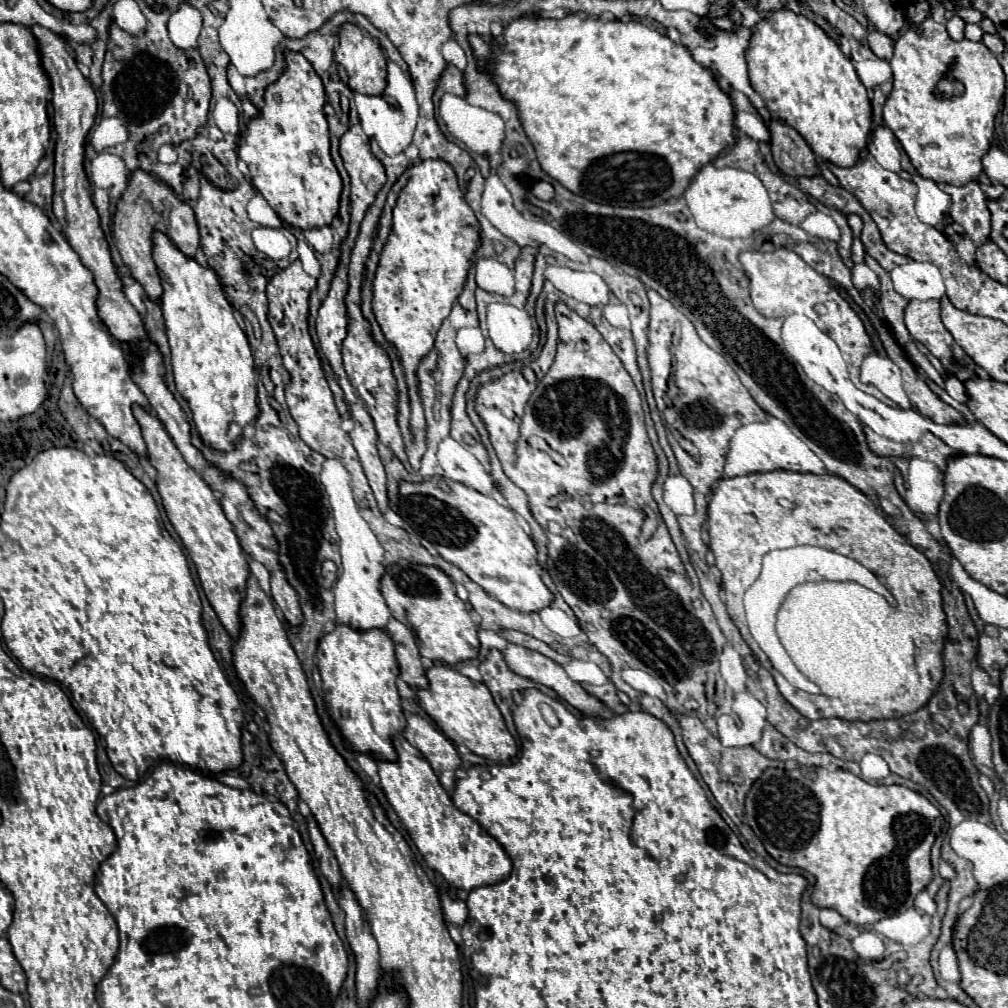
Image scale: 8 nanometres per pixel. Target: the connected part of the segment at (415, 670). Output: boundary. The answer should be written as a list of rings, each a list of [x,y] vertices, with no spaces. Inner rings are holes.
[[[390,619],[386,631],[396,645],[396,659],[398,659],[398,665],[400,665],[400,677],[414,691],[416,689],[426,689],[428,679],[426,679],[426,671],[422,667],[418,645],[416,645],[416,639],[414,639],[412,631],[396,619]]]

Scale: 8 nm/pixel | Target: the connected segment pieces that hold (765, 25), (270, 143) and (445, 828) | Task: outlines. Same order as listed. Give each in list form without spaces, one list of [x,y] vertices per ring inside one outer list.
[[[788,9],[776,11],[756,25],[756,31],[750,39],[750,47],[746,51],[746,61],[750,85],[764,99],[772,117],[782,119],[784,123],[794,127],[810,145],[814,155],[818,155],[820,159],[826,159],[838,167],[856,165],[860,151],[868,145],[872,135],[870,99],[850,59],[842,55],[838,45],[818,25]]]
[[[286,53],[284,73],[276,83],[272,83],[264,93],[266,105],[260,113],[248,123],[246,143],[238,147],[238,157],[248,165],[254,187],[262,193],[268,205],[278,213],[278,217],[290,227],[320,229],[332,223],[338,215],[338,203],[342,193],[342,179],[338,169],[330,157],[330,139],[328,139],[328,123],[324,117],[324,85],[308,59],[302,53]]]
[[[402,735],[394,737],[392,745],[398,755],[396,761],[376,759],[380,785],[388,803],[398,813],[404,827],[410,831],[412,841],[416,843],[428,867],[444,875],[448,883],[466,891],[506,879],[512,871],[512,861],[504,847],[494,837],[490,837],[490,833],[482,829],[472,817],[456,809],[440,785],[434,769],[416,747],[412,747]]]

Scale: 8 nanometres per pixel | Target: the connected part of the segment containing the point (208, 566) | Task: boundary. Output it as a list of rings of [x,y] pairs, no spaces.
[[[134,405],[132,407],[136,421],[140,423],[146,447],[148,447],[148,465],[156,469],[156,487],[162,497],[162,505],[166,509],[166,515],[176,529],[178,537],[182,539],[190,559],[196,565],[200,585],[214,607],[218,619],[226,627],[232,639],[238,637],[240,631],[240,603],[246,595],[246,579],[248,579],[248,563],[244,557],[244,551],[228,523],[228,519],[222,513],[222,507],[212,493],[212,489],[206,485],[206,481],[184,461],[180,451],[176,449],[172,437],[162,429],[162,423],[158,417],[150,415],[144,407]]]

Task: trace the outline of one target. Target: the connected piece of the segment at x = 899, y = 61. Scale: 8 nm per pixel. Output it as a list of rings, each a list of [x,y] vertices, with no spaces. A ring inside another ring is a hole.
[[[928,17],[922,23],[922,35],[918,35],[914,29],[908,29],[904,35],[898,37],[890,67],[892,67],[894,87],[884,103],[884,123],[892,129],[892,133],[904,147],[906,155],[910,157],[912,165],[916,167],[916,171],[922,177],[928,177],[936,183],[948,183],[956,187],[976,179],[982,173],[980,159],[990,147],[994,135],[994,119],[998,113],[1000,99],[1004,95],[1004,71],[998,59],[988,51],[988,47],[982,41],[974,43],[968,39],[962,41],[950,39],[946,27]],[[942,77],[960,81],[964,85],[964,93],[954,97],[938,95],[936,85],[940,83]]]

